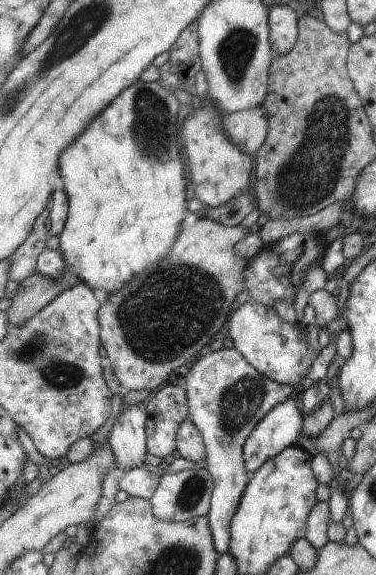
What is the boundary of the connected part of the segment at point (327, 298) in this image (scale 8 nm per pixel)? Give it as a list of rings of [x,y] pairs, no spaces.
[[[319,289],[310,295],[308,304],[315,311],[315,320],[306,327],[309,335],[309,346],[314,351],[320,351],[320,343],[318,343],[318,335],[322,329],[328,327],[328,323],[336,321],[338,315],[342,314],[342,306],[336,305],[338,300],[334,299],[331,292]]]

